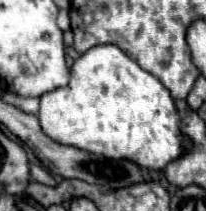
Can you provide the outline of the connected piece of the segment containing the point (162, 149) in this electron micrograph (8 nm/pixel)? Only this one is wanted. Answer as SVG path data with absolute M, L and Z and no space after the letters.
M97 45L79 55L79 59L75 59L75 63L71 65L69 85L41 95L37 119L45 135L57 139L57 143L81 147L83 151L103 155L107 159L129 159L143 169L161 171L185 149L185 139L179 127L179 113L167 87L157 77L141 69L117 45Z

